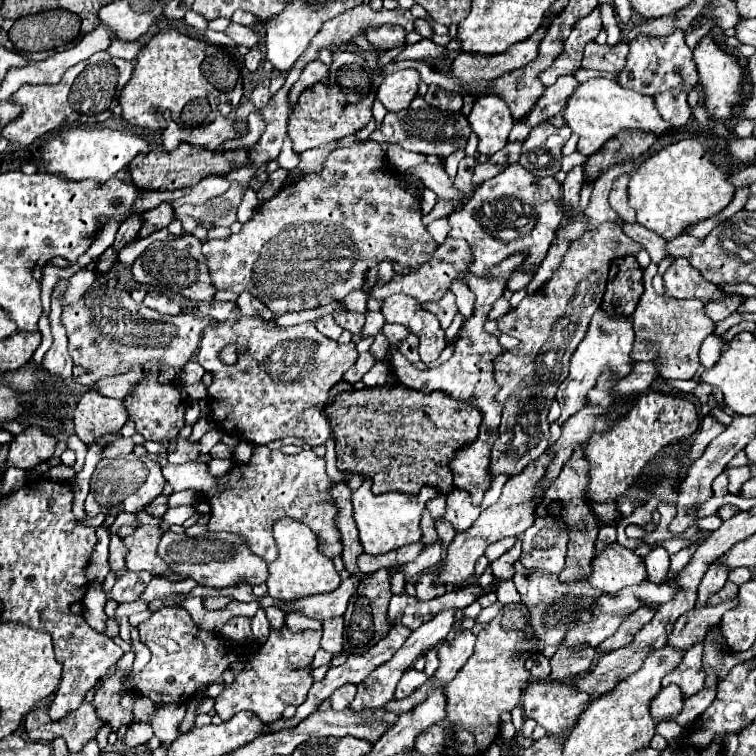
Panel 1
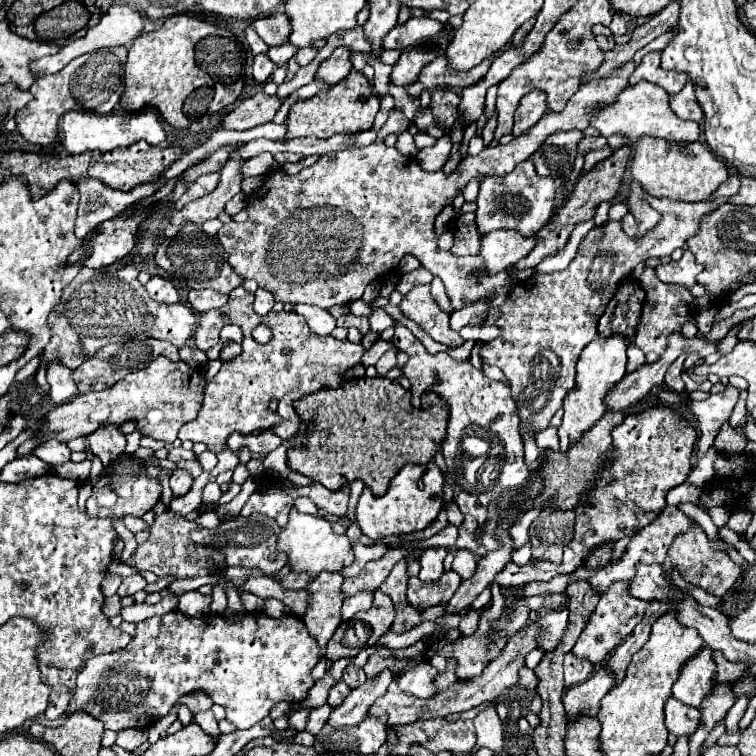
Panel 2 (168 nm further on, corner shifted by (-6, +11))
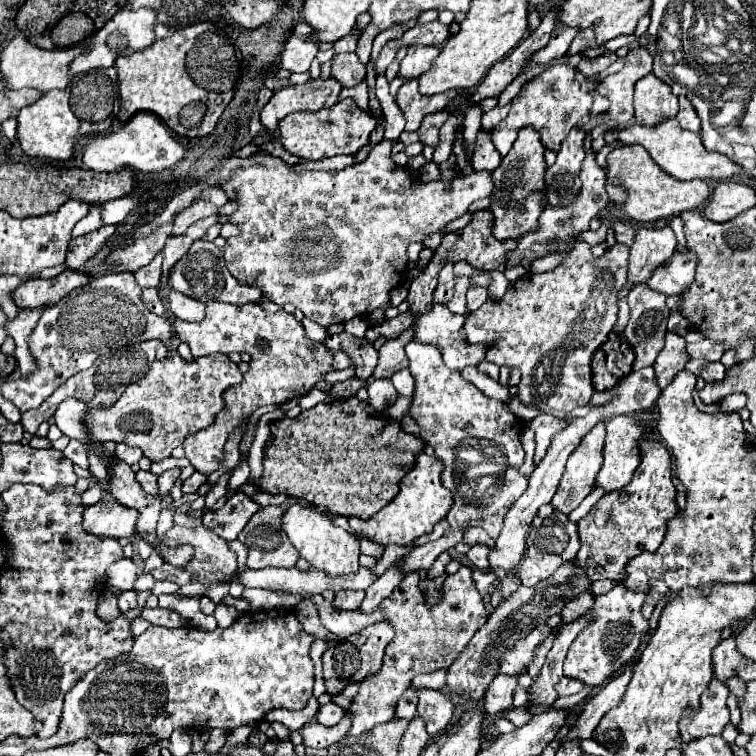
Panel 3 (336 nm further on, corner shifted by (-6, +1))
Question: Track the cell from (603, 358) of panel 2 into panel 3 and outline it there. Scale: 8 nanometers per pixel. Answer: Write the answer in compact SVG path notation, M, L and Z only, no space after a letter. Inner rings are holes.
M597 424L573 450L567 460L565 474L561 478L559 490L551 500L551 506L561 512L573 512L595 488L595 478L601 470L603 462L603 440L605 440L605 424Z

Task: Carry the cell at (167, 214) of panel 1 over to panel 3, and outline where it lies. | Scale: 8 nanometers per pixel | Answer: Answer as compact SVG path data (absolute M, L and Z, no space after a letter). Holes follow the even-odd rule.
M65 270L59 276L51 280L31 278L29 282L23 282L11 292L11 298L19 310L33 310L33 308L47 308L57 304L61 298L65 298L73 288L85 286L89 282L89 276L75 270Z

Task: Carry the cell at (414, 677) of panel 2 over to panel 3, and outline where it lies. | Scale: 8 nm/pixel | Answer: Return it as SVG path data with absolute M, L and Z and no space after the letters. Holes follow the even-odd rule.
M423 688L417 694L419 694L419 708L417 708L417 712L419 712L419 716L425 718L429 736L435 736L435 734L439 734L441 730L447 728L447 724L453 718L455 706L449 702L447 696L443 696L437 690Z

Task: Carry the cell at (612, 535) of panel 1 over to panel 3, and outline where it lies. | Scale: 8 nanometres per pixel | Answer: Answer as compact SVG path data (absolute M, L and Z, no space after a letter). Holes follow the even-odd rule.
M587 590L585 594L581 594L579 598L571 600L569 606L561 612L561 626L563 624L569 624L573 620L577 620L581 614L585 614L589 608L593 606L593 594Z

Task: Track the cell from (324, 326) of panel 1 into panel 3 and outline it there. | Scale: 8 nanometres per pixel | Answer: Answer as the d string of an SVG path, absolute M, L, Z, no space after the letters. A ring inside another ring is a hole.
M303 318L303 328L305 328L305 336L307 338L311 338L311 340L315 340L315 342L323 342L325 338L327 338L327 330L323 328L323 326L319 326L319 324L313 324L311 320L307 320L307 318Z

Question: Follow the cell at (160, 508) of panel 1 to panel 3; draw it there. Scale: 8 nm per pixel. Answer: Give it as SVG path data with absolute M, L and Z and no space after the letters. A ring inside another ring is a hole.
M193 472L193 476L189 476L185 482L183 482L183 492L185 494L193 494L199 490L201 484L207 482L207 476L205 474L199 474L199 472Z

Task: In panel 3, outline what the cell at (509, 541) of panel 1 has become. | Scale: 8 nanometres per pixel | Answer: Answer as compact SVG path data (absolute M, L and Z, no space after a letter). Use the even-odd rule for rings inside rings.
M413 340L405 346L405 352L409 356L409 372L415 378L415 394L409 414L419 424L421 438L435 450L435 456L443 460L445 470L441 478L453 494L453 506L445 518L451 526L481 526L495 540L501 532L503 518L509 506L525 492L527 486L527 478L519 474L519 468L525 458L525 452L519 442L521 422L511 414L507 404L483 396L483 392L471 382L467 382L459 370L449 370L437 346Z

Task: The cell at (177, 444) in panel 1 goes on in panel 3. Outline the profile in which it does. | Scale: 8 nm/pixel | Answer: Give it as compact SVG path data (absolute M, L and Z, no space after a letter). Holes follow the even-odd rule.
M175 468L175 470L167 470L167 472L163 472L163 474L159 476L159 498L165 498L165 496L171 492L171 488L173 488L179 472L181 472L181 470Z

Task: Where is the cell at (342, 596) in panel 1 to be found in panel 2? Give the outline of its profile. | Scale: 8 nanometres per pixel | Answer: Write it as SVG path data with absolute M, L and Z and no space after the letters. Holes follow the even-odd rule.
M401 546L401 548L391 548L383 558L375 560L375 562L369 562L357 576L353 578L345 578L343 580L343 586L341 586L341 592L345 596L355 596L357 592L361 590L367 590L367 592L373 592L373 588L379 588L381 580L385 580L391 572L391 568L395 566L395 562L403 560L405 552L411 550L415 546Z

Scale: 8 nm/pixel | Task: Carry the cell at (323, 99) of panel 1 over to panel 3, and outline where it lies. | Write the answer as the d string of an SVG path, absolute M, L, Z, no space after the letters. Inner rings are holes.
M339 100L329 110L319 112L297 112L289 114L279 122L279 140L283 148L303 160L321 160L337 154L357 154L365 144L369 144L369 134L375 128L375 118L371 112L357 108L353 100Z

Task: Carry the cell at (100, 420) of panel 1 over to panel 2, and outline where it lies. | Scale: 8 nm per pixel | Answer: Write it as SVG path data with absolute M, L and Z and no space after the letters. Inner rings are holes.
M105 424L97 432L91 432L87 438L91 452L97 454L105 466L121 452L125 452L125 434L117 424Z

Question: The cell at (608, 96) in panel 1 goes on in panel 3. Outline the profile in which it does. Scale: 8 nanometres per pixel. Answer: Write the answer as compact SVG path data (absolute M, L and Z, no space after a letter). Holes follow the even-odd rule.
M675 118L661 122L657 126L651 126L651 128L641 126L641 124L633 124L631 128L615 130L613 134L623 144L643 146L651 154L655 164L665 174L671 174L671 178L677 178L677 180L695 180L695 178L699 178L699 180L727 180L727 178L741 176L741 168L735 162L731 162L727 156L723 156L719 152L707 152L701 142L701 136L695 132L683 130Z

